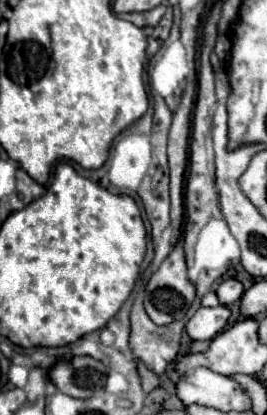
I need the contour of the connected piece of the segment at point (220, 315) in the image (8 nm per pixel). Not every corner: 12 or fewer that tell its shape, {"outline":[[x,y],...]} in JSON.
{"outline":[[223,305],[199,307],[185,331],[193,341],[219,335],[231,311]]}

